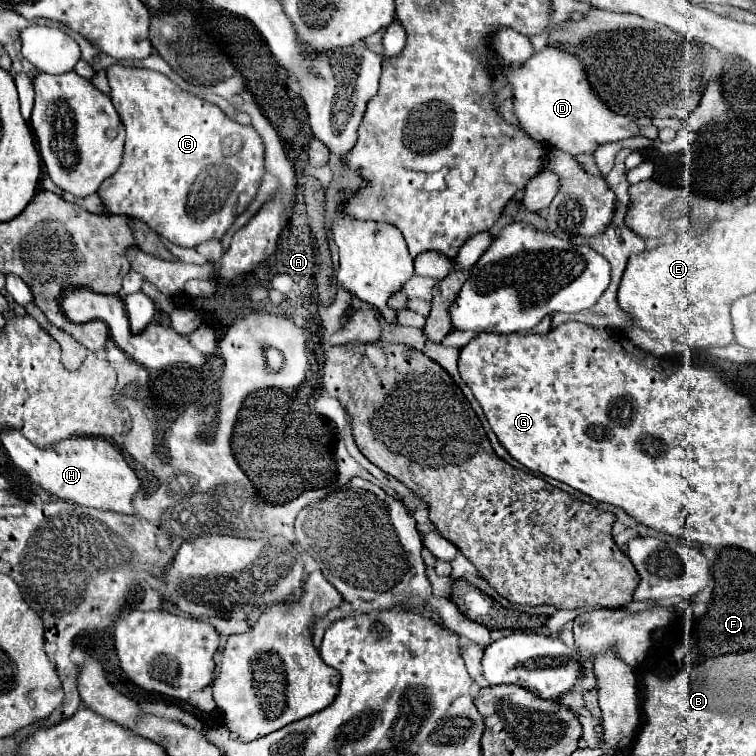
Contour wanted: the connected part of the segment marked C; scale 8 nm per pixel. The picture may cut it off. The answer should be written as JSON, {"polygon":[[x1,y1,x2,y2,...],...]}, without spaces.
{"polygon":[[120,63,110,65,108,69,108,81,110,81,110,97,112,103,116,107,116,111,120,113,124,127,126,127,126,147,124,147,124,161,122,167,114,173,114,179,106,179,106,183,102,183,98,195,102,197,104,205,108,207,108,211,112,215,126,215,132,219,138,219,142,223,146,223,152,231,156,231,160,237,166,237,170,243,180,245,180,247,196,247,208,239,222,239,222,235,226,233,226,229,230,227,230,213,242,213,246,209,246,203,250,203,250,199,254,199,258,185,262,181,264,175,264,145,260,135,256,133,256,129,252,125,240,125,236,121,232,121,218,105,198,99,194,95,190,95,188,91,182,91,176,83,172,83,166,75,158,73,158,71,150,71,150,69,136,69,136,67,124,67]]}

